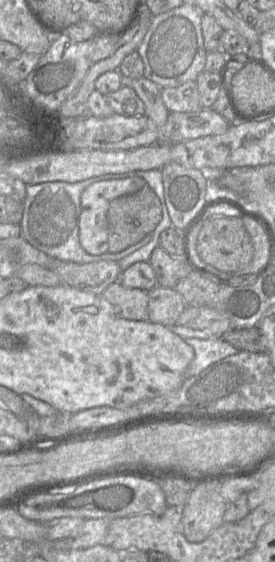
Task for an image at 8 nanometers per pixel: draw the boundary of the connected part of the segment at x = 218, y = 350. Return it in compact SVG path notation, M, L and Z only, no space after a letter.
M220 337L210 339L183 339L194 350L194 358L186 369L185 379L201 373L213 363L237 354L239 351Z

